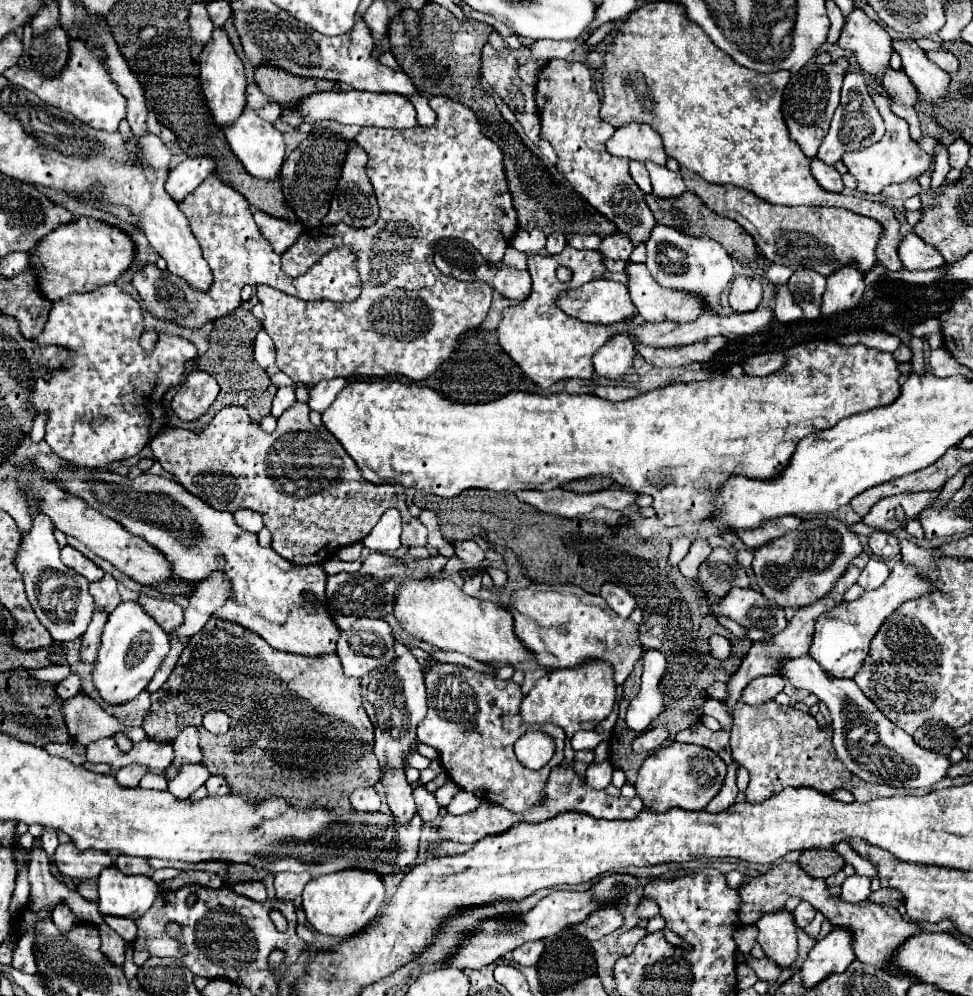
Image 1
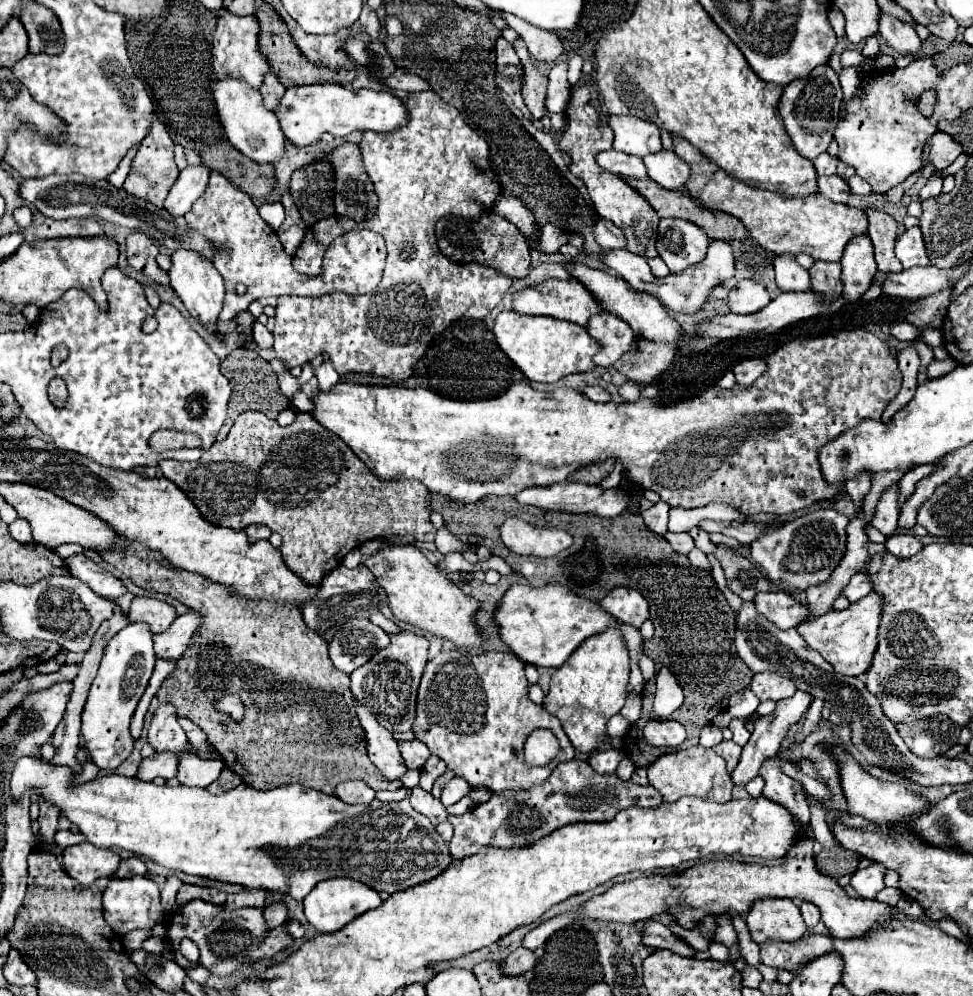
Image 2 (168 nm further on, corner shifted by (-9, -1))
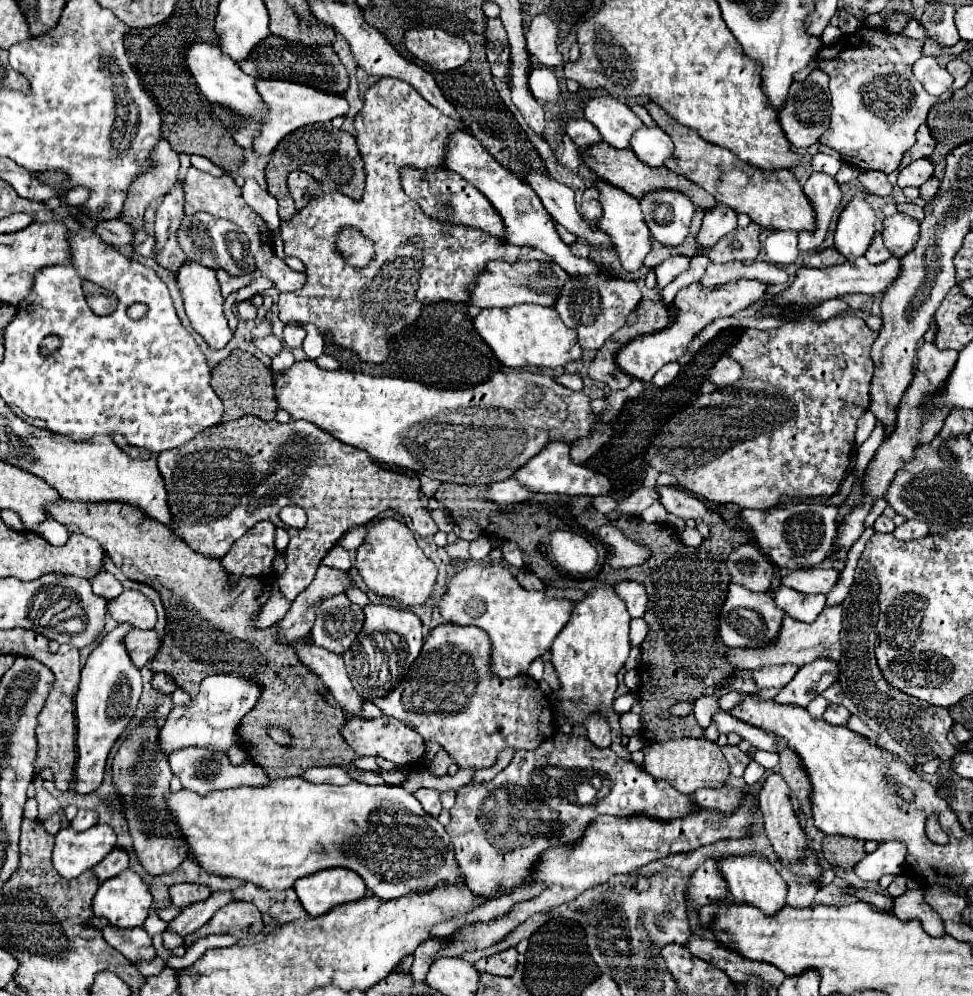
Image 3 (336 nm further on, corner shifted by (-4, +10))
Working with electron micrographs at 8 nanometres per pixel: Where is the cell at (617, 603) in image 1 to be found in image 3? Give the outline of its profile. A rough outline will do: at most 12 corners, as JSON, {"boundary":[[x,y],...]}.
{"boundary":[[638,582],[614,588],[626,602],[630,618],[642,618],[648,596]]}

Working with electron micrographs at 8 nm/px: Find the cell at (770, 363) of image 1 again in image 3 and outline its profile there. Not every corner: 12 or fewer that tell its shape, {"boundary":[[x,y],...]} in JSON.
{"boundary":[[720,358],[708,372],[716,388],[732,386],[740,378],[740,364]]}

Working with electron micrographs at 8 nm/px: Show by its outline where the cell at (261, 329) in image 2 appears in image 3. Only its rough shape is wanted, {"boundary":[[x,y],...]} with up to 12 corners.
{"boundary":[[248,300],[238,302],[238,316],[244,320],[256,318],[256,308]]}

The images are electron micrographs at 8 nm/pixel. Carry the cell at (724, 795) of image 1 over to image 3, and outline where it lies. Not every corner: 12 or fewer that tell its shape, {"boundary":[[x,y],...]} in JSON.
{"boundary":[[816,658],[798,670],[780,704],[808,706],[838,680],[838,664]]}

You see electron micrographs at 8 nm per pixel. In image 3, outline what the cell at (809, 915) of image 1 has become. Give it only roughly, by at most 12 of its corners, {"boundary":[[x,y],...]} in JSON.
{"boundary":[[788,882],[786,902],[796,908],[812,904],[818,886]]}

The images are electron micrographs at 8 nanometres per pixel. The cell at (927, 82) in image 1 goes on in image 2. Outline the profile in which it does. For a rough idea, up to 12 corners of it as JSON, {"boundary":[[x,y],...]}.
{"boundary":[[881,13],[879,37],[899,55],[921,57],[915,29]]}

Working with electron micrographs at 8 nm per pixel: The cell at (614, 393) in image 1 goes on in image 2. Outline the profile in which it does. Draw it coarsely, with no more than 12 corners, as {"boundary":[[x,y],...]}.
{"boundary":[[585,387],[583,395],[591,401],[609,401],[605,387]]}

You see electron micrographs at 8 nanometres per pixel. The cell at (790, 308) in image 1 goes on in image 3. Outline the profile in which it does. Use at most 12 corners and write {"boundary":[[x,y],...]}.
{"boundary":[[778,230],[764,252],[778,266],[798,256],[798,234]]}

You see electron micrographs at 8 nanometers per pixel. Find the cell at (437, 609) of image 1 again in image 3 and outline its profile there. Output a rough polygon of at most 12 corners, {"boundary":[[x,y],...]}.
{"boundary":[[366,524],[354,566],[372,592],[424,604],[438,576],[410,528]]}

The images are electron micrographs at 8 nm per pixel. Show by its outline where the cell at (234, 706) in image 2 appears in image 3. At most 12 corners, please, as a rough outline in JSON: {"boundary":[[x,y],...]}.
{"boundary":[[208,676],[176,706],[160,750],[228,750],[260,684]]}

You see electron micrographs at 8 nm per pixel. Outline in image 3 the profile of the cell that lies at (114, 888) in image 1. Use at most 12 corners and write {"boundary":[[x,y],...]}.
{"boundary":[[124,870],[100,884],[96,916],[112,926],[144,924],[152,894]]}

